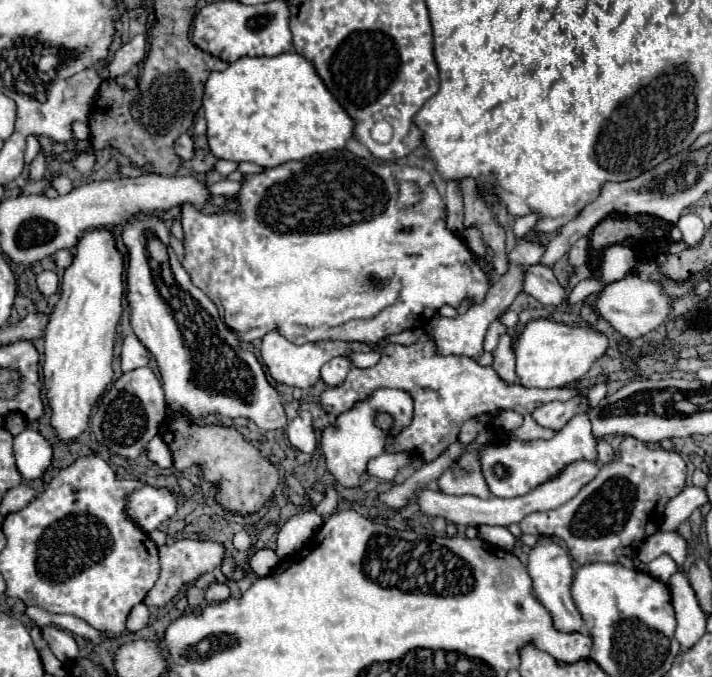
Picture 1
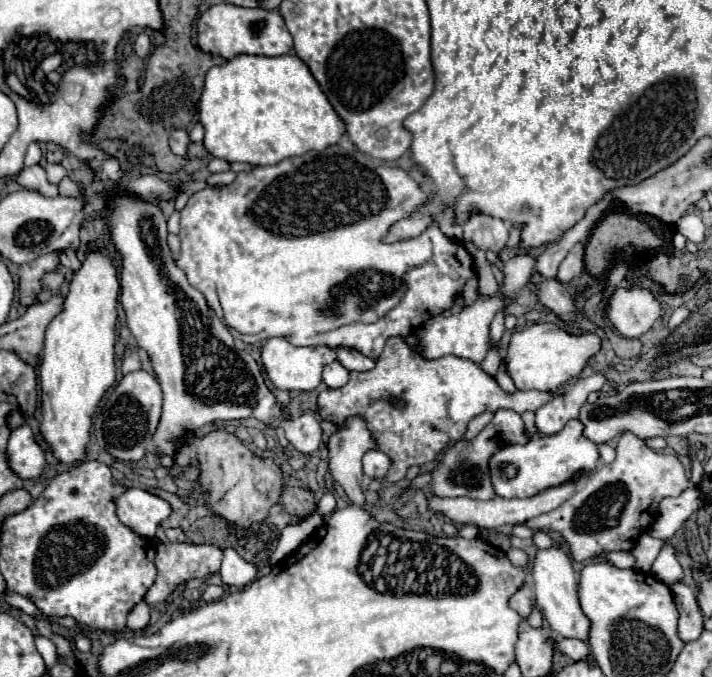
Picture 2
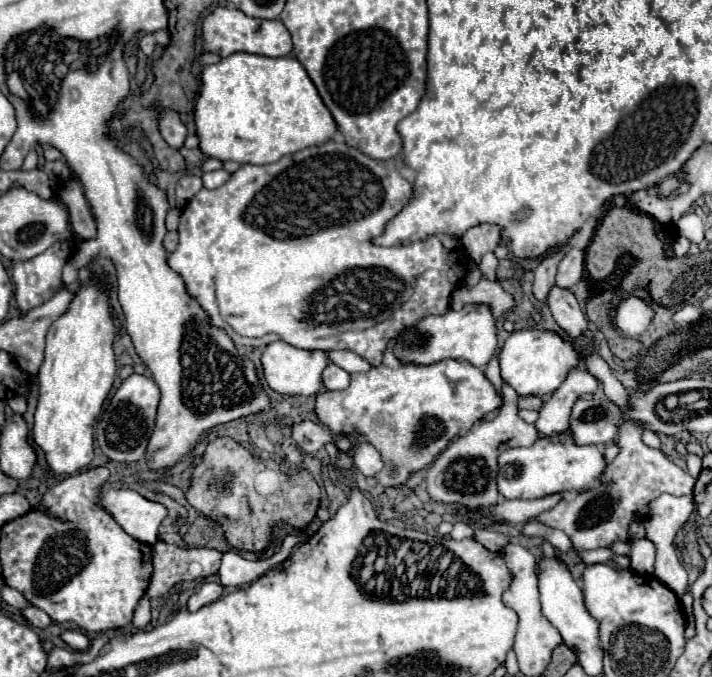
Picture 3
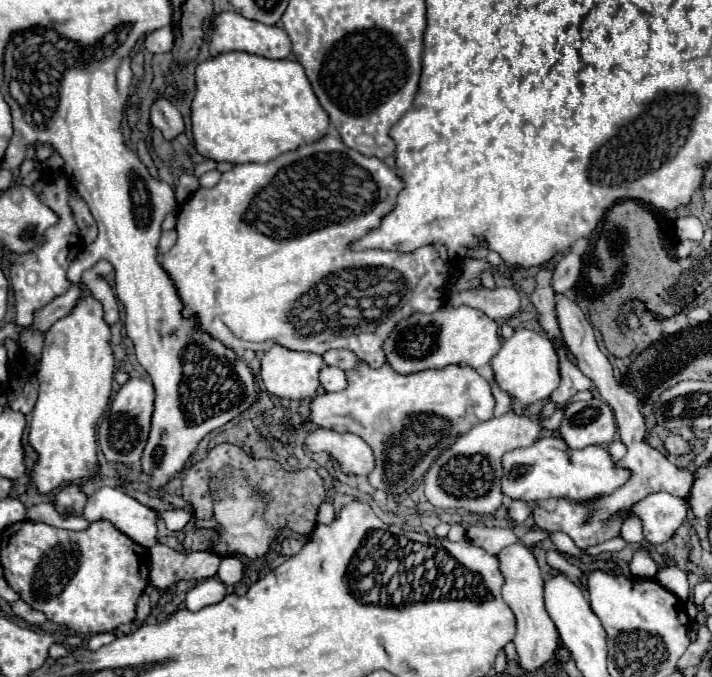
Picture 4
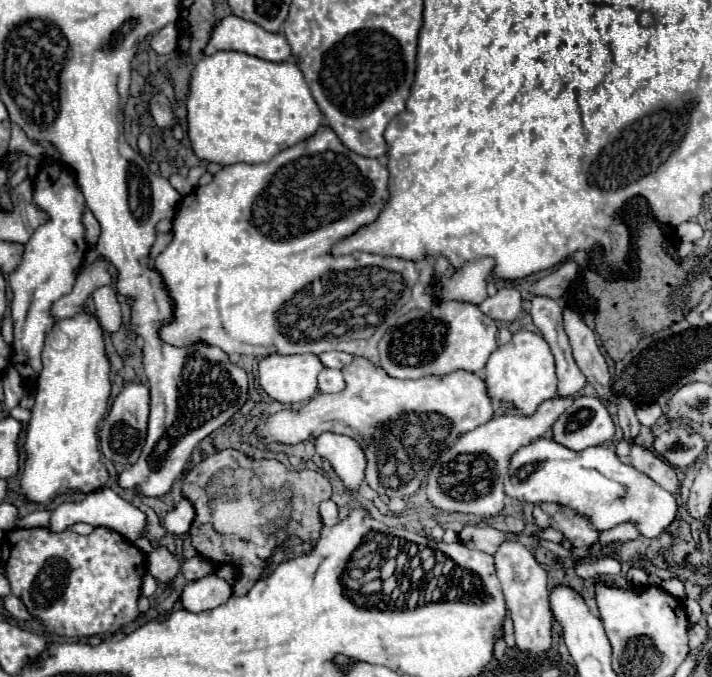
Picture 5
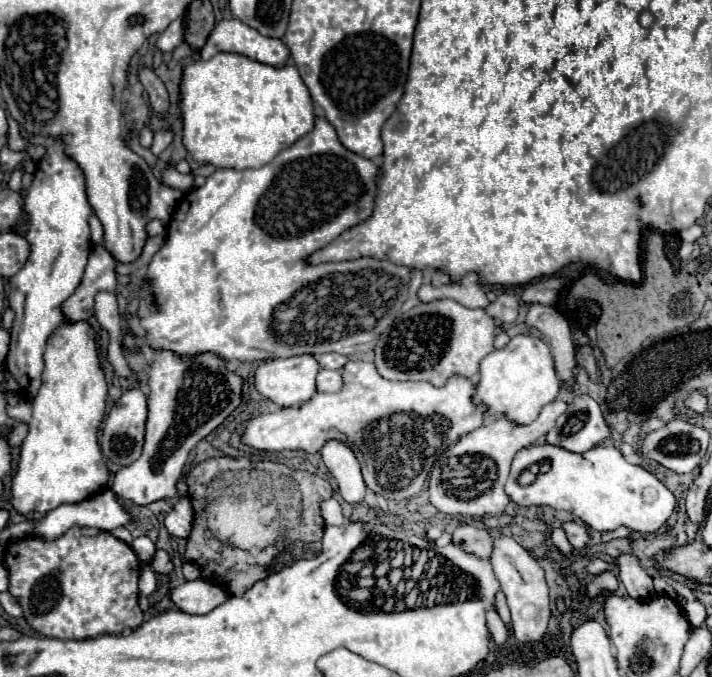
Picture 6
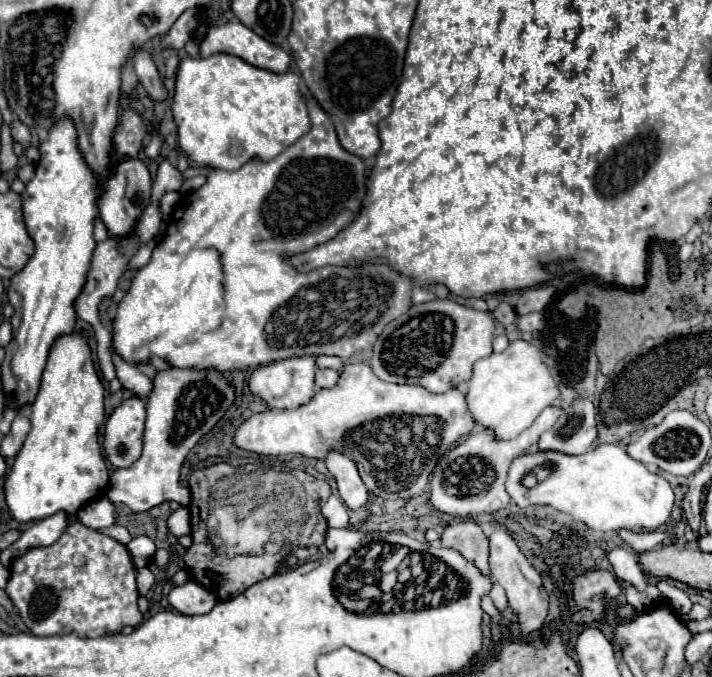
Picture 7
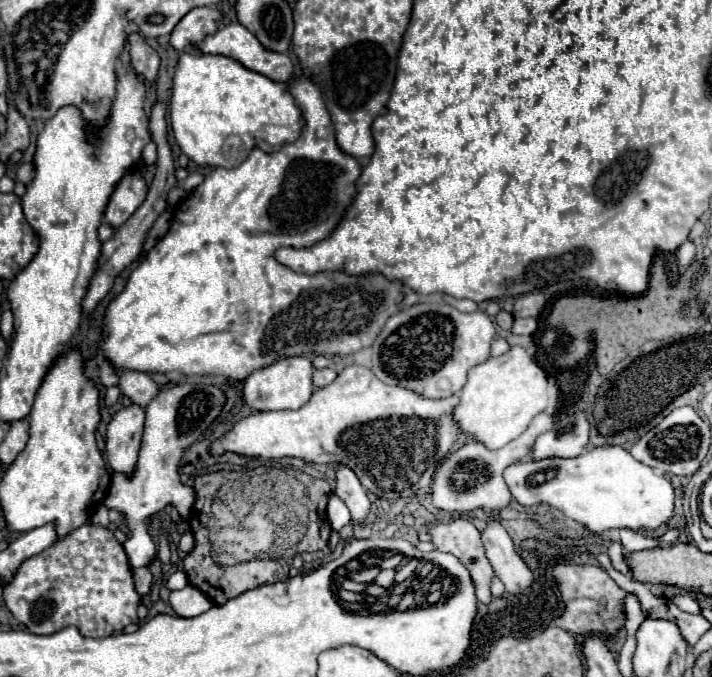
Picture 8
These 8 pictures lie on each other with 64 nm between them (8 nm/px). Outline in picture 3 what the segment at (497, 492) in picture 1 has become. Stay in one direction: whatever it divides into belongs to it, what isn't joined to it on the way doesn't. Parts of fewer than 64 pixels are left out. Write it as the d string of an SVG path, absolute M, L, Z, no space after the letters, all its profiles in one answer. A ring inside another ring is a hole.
M572 432L542 436L528 448L510 448L498 456L498 492L504 498L540 498L554 492L594 488L604 472L604 456L598 446L578 446Z

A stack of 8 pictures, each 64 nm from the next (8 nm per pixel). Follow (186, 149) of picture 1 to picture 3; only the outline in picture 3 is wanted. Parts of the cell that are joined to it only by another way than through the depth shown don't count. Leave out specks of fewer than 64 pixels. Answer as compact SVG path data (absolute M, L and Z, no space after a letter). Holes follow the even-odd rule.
M164 112L160 120L160 132L170 148L180 150L186 140L186 128L176 112Z

